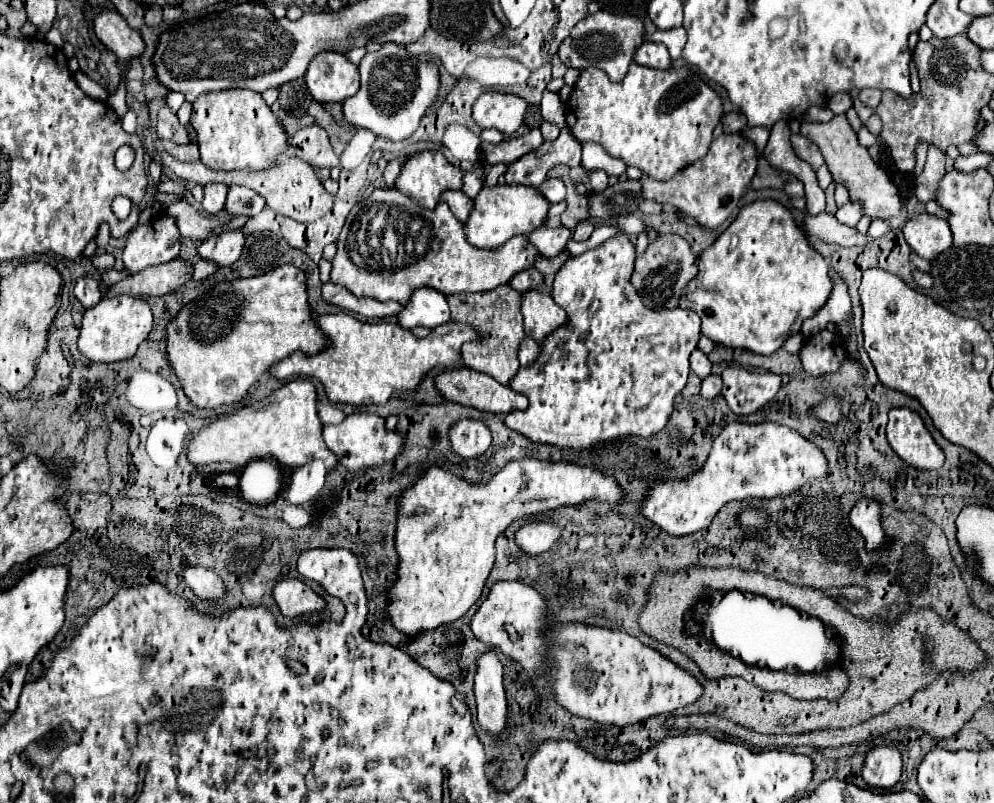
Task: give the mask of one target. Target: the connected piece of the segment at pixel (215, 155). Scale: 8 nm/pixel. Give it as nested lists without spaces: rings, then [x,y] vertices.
[[[221,90],[199,96],[193,104],[191,126],[197,132],[201,162],[213,170],[267,170],[289,146],[279,118],[261,94],[251,90]]]

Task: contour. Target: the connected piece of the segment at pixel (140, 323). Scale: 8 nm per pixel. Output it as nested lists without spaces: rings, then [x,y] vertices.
[[[113,296],[109,300],[101,300],[97,306],[89,308],[83,316],[81,336],[79,336],[79,352],[89,362],[119,362],[135,356],[139,344],[147,340],[153,326],[151,308],[143,298],[135,296]]]

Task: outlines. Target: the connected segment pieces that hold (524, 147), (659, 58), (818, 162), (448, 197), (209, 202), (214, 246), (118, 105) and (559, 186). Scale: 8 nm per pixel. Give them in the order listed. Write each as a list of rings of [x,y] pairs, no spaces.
[[[539,128],[529,130],[527,134],[511,140],[503,140],[501,144],[483,144],[485,150],[485,160],[487,162],[503,162],[503,164],[513,164],[527,152],[539,148]]]
[[[645,42],[637,48],[635,52],[635,62],[647,68],[671,68],[671,56],[669,50],[663,44],[655,44],[655,42]]]
[[[793,134],[793,136],[791,136],[791,146],[793,146],[795,154],[797,154],[801,160],[805,160],[805,162],[811,164],[813,170],[819,170],[819,168],[823,166],[823,156],[821,156],[819,148],[817,148],[811,140],[807,140],[805,136]]]
[[[443,192],[441,200],[443,200],[445,204],[449,204],[451,212],[455,214],[455,218],[457,218],[459,222],[463,222],[463,224],[467,222],[467,216],[471,214],[471,204],[473,204],[473,200],[469,200],[463,192]]]
[[[207,184],[205,188],[205,198],[203,198],[203,210],[207,214],[217,214],[225,206],[225,196],[227,196],[227,186],[225,184]]]
[[[231,230],[231,232],[223,232],[223,234],[211,236],[209,240],[201,242],[197,252],[201,258],[213,260],[219,266],[233,266],[235,260],[239,260],[243,252],[243,244],[245,244],[243,232]]]
[[[123,74],[123,76],[121,76],[121,84],[119,84],[117,91],[110,95],[106,101],[106,104],[119,116],[120,119],[124,117],[128,110],[125,101],[125,82],[127,82],[127,76]]]
[[[549,178],[549,180],[545,180],[545,182],[541,184],[539,192],[541,192],[551,204],[559,204],[559,202],[563,202],[563,200],[565,200],[565,194],[567,194],[565,184],[563,184],[561,180],[557,180],[557,178]]]

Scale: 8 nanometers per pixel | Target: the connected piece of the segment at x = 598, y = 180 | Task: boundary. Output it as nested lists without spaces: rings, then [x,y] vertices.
[[[603,170],[587,172],[587,178],[589,178],[589,186],[591,186],[591,192],[603,192],[603,190],[607,188],[607,180],[609,180],[609,176],[607,176]]]

